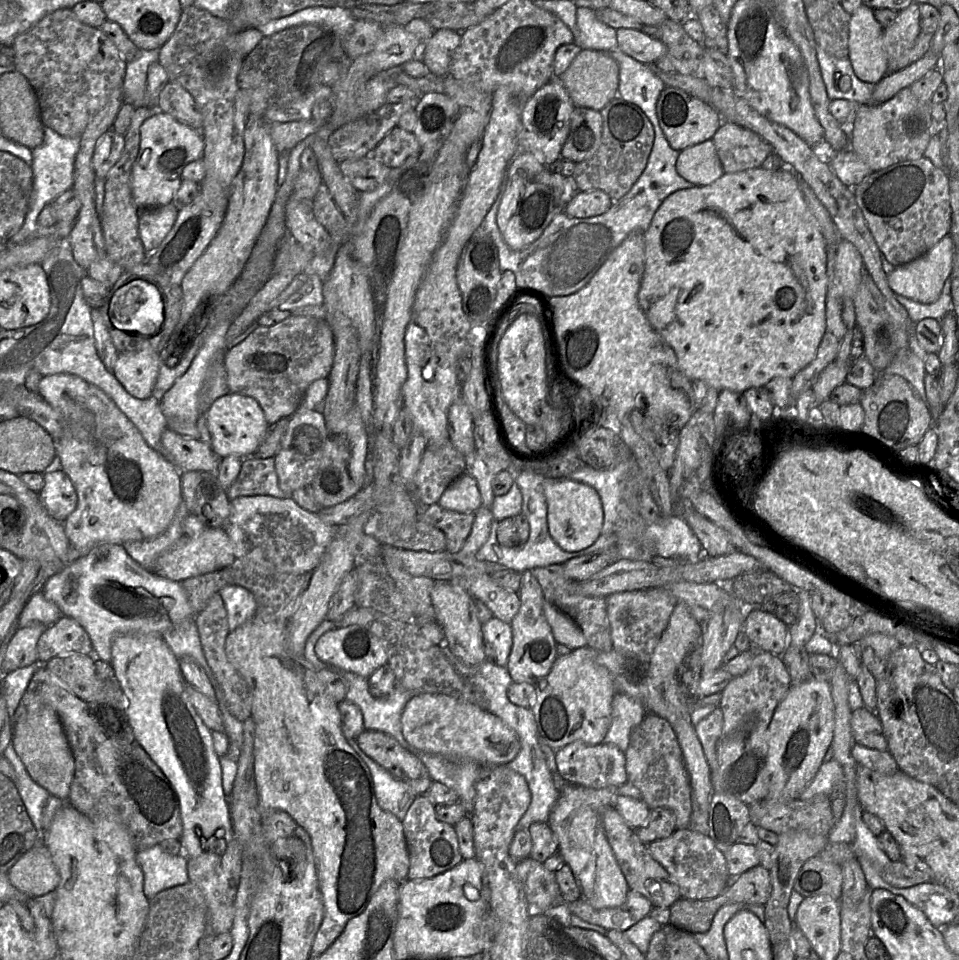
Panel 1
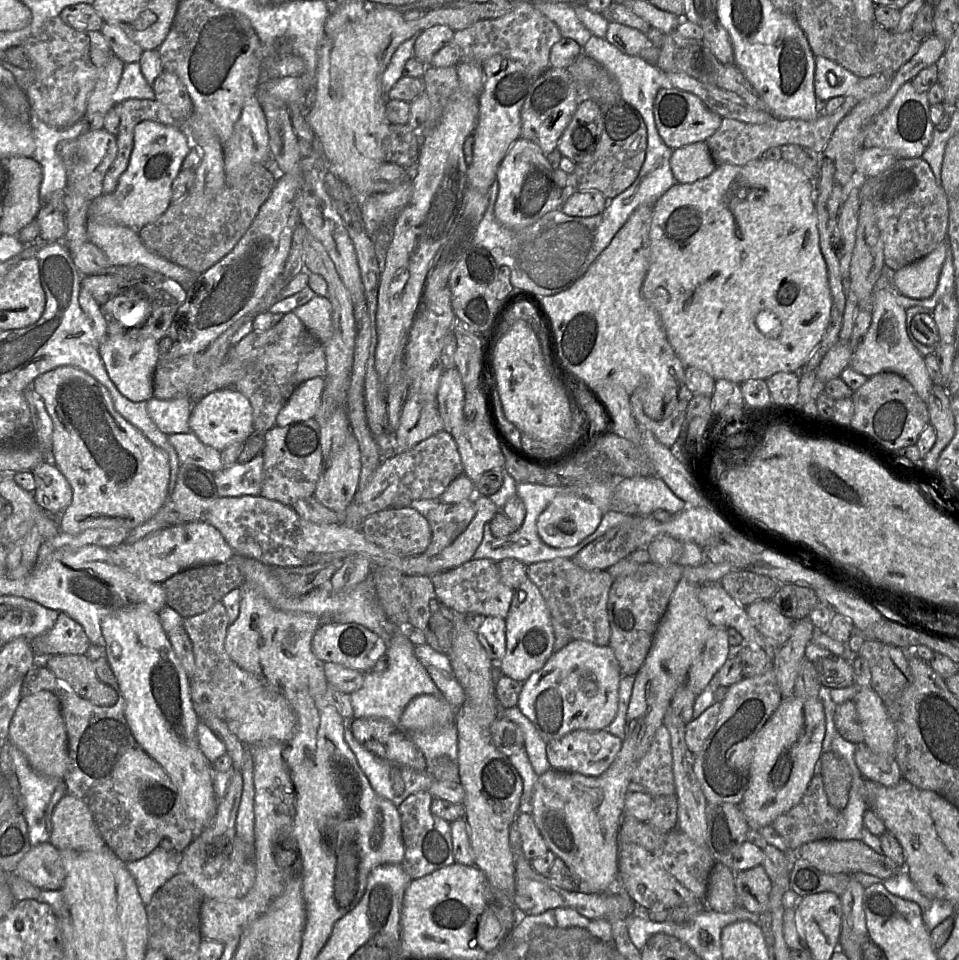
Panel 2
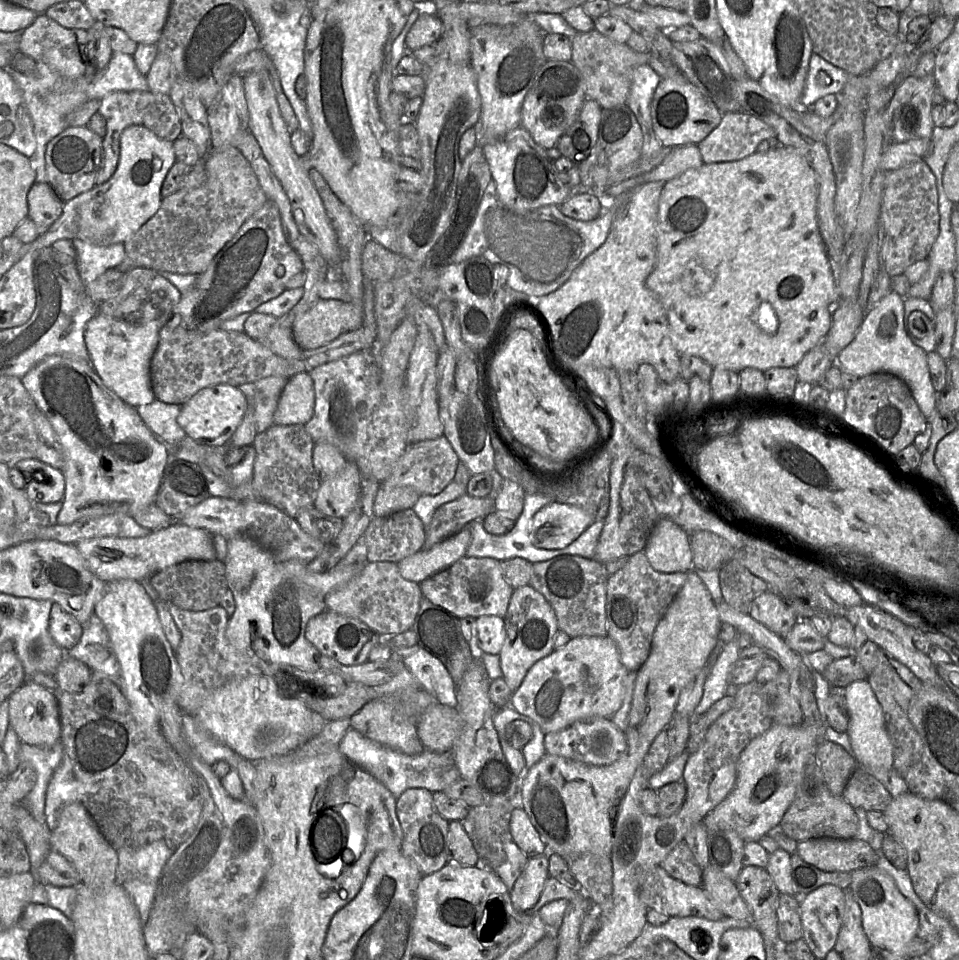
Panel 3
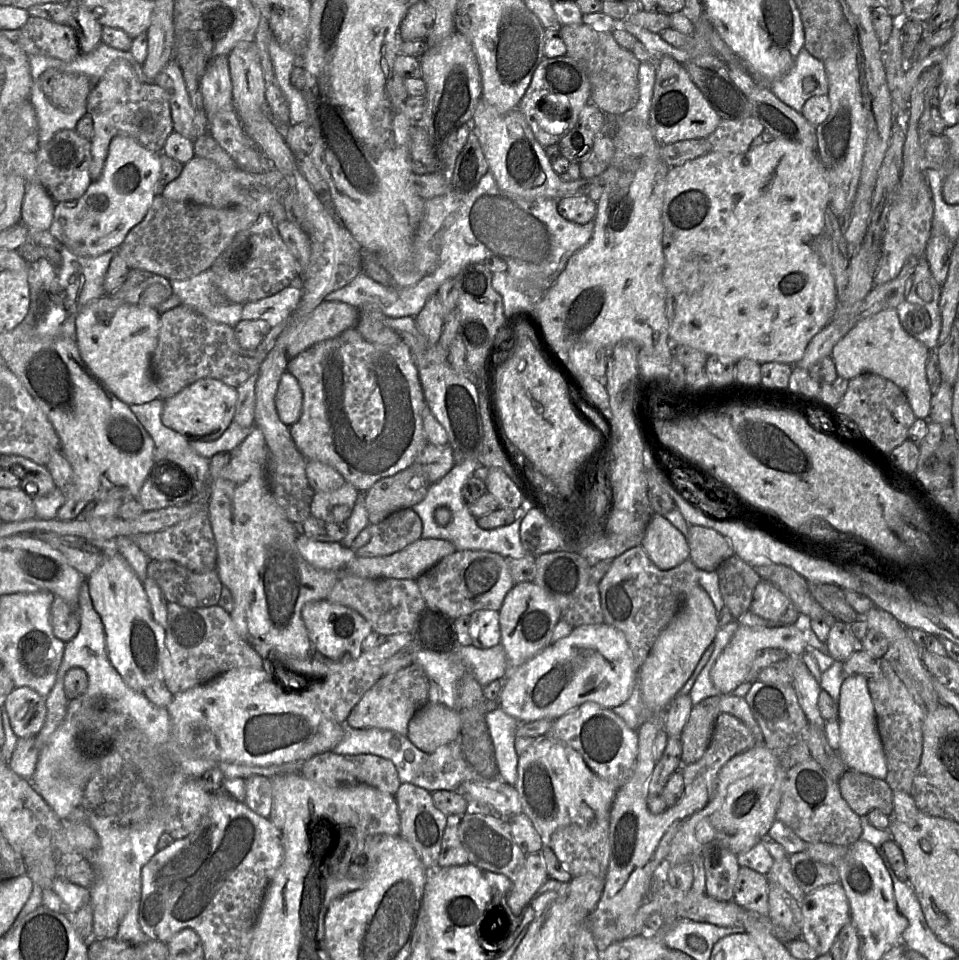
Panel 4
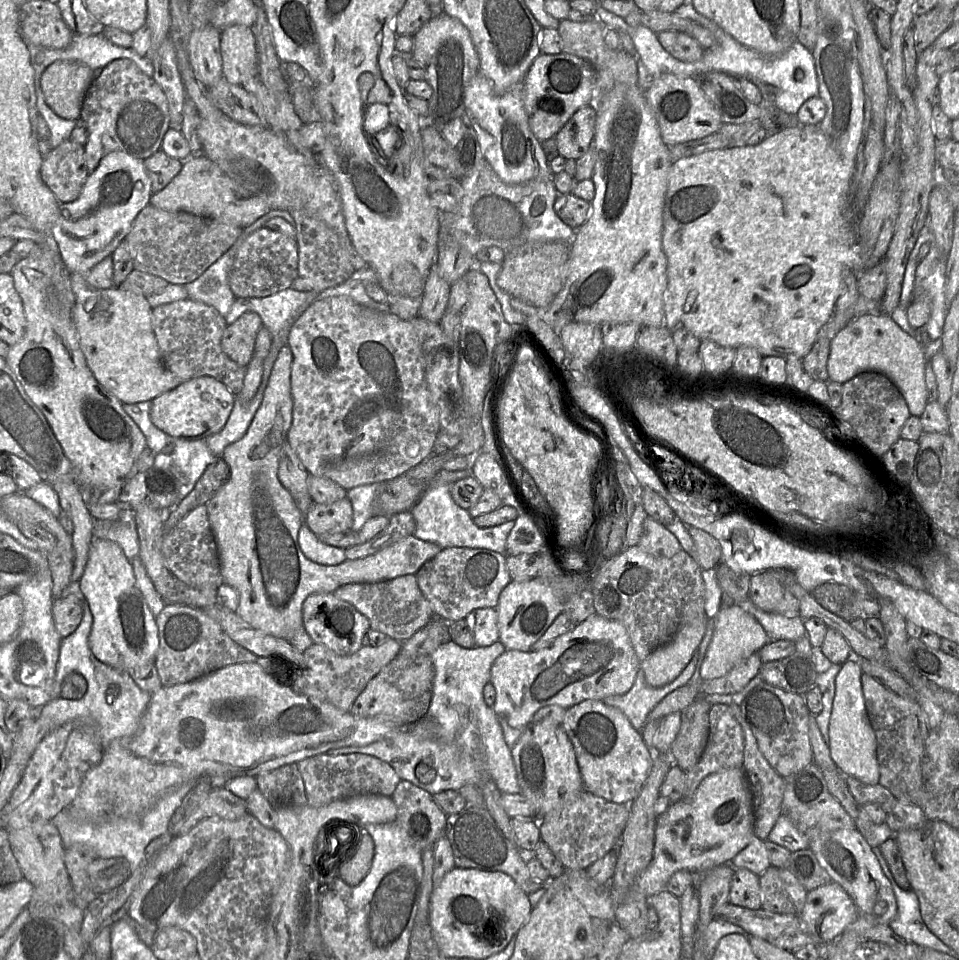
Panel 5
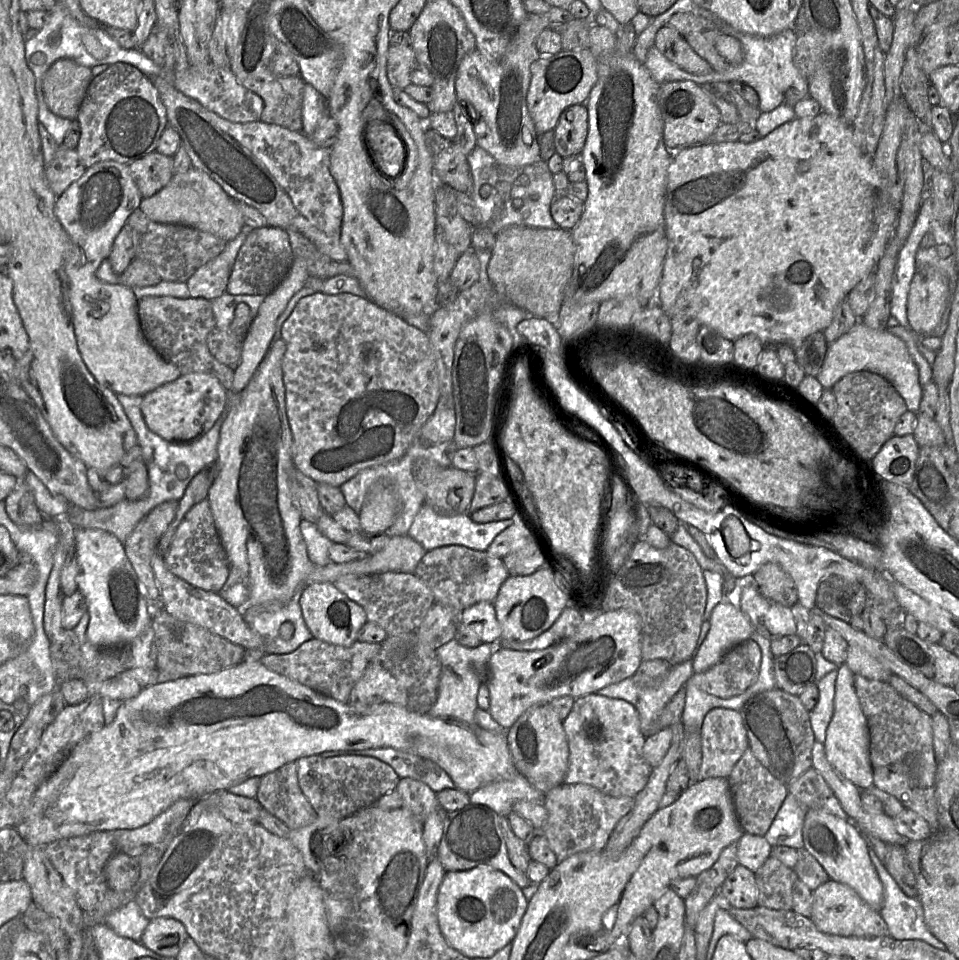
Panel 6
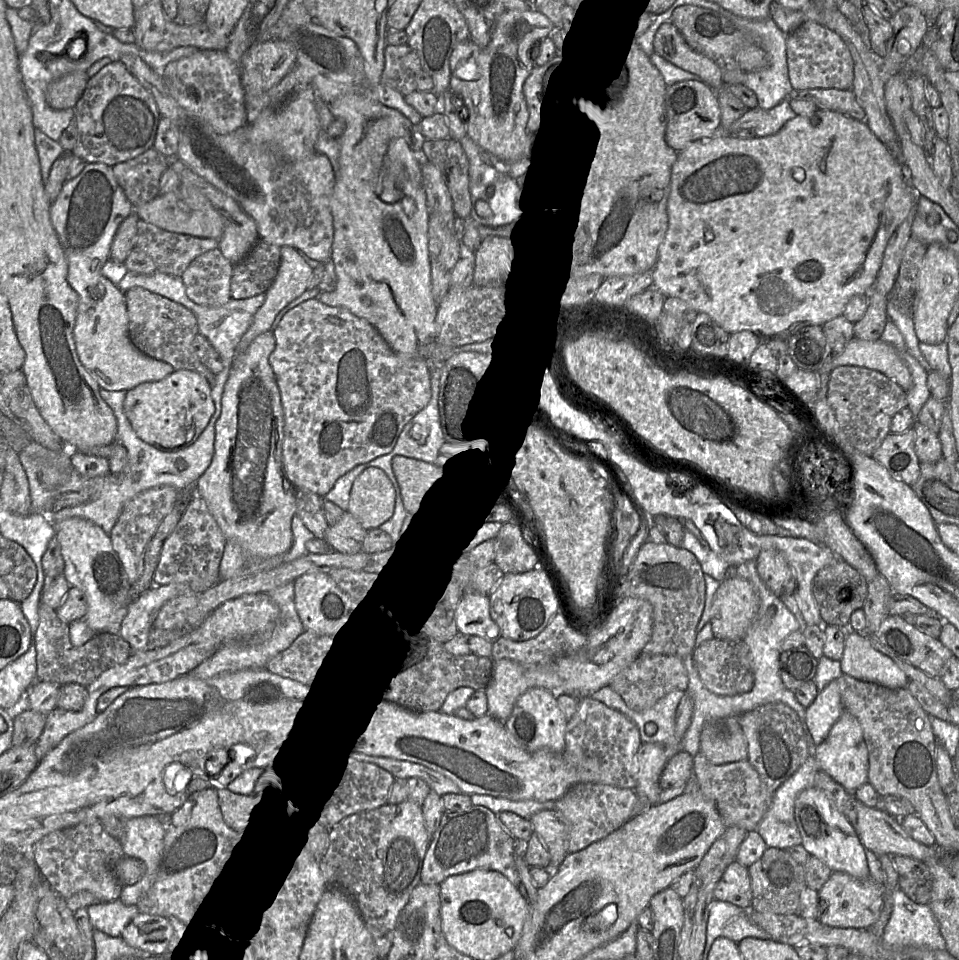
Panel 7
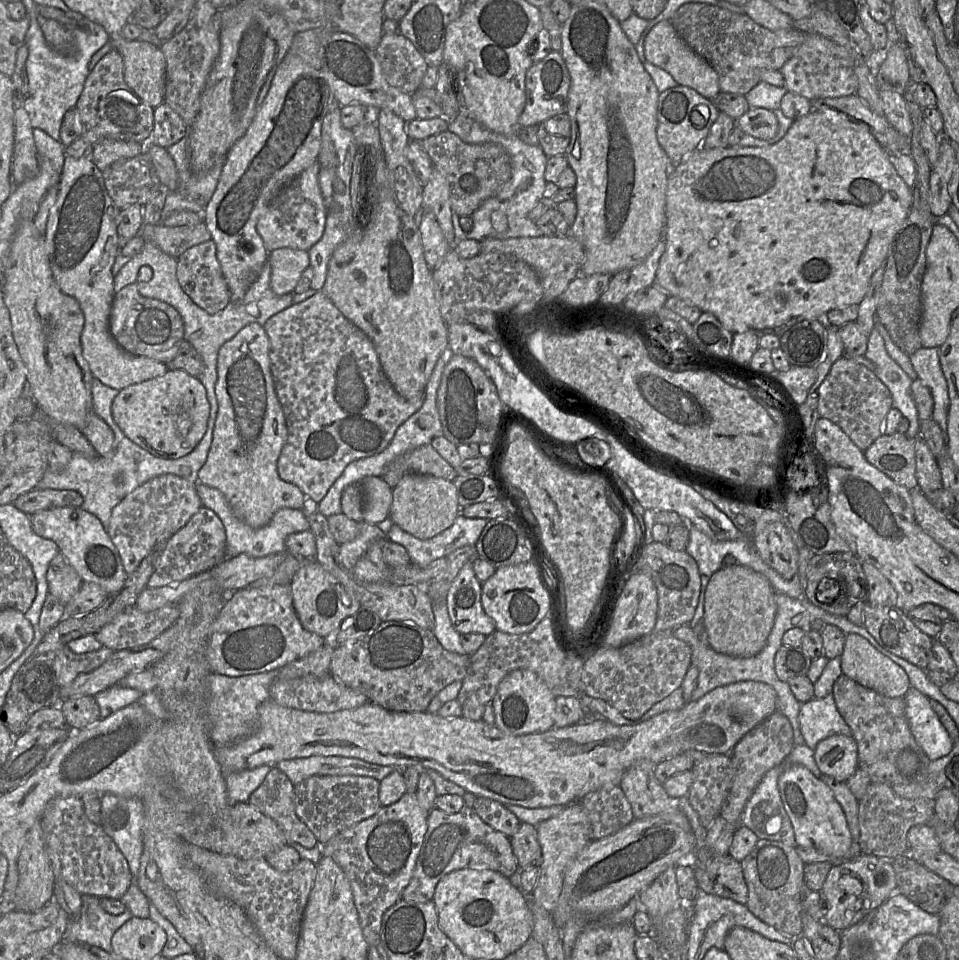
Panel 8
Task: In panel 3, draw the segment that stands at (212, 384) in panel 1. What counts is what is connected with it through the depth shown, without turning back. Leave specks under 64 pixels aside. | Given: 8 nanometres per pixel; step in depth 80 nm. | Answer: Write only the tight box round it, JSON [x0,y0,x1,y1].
[135,399,186,445]

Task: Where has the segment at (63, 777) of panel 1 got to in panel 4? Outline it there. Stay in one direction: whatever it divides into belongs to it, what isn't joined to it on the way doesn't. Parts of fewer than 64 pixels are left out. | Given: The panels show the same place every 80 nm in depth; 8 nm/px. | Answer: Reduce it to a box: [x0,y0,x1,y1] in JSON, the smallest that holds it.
[3,687,46,738]

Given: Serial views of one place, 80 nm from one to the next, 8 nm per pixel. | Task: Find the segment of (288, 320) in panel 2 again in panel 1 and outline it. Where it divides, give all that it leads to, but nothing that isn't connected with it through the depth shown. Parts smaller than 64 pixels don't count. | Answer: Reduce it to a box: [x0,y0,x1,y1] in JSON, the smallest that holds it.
[225,315,334,426]

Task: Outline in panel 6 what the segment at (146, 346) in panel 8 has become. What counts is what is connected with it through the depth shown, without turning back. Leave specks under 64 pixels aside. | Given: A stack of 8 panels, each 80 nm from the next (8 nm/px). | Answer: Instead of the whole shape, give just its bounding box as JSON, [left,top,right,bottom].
[137,296,234,392]

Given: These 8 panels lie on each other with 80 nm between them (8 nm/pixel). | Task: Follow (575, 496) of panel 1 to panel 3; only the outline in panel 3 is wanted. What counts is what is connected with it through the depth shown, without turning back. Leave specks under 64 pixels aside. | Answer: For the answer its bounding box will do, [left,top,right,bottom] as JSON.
[529,501,594,548]

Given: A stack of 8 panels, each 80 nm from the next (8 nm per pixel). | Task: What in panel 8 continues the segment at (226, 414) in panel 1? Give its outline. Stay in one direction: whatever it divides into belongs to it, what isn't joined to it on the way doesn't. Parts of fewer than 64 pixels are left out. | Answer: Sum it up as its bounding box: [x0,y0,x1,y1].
[111,370,210,459]

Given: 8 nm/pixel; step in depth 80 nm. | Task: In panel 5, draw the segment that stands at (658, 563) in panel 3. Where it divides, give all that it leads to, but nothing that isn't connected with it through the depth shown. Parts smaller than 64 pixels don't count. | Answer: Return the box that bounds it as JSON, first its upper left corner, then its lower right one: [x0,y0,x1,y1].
[638,516,682,558]

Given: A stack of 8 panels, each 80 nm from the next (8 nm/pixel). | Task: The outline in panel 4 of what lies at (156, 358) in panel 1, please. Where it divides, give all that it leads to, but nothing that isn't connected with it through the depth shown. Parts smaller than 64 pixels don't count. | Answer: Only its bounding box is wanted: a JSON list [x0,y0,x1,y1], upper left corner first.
[76,294,160,405]

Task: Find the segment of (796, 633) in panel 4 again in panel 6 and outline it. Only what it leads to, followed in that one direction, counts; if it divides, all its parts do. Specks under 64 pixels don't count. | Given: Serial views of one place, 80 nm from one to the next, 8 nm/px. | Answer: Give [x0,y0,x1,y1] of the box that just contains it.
[693,591,753,673]

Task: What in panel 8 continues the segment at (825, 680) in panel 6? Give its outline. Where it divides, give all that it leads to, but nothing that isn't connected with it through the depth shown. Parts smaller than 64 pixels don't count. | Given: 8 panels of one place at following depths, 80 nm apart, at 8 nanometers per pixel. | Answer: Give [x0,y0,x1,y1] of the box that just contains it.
[799,694,851,749]

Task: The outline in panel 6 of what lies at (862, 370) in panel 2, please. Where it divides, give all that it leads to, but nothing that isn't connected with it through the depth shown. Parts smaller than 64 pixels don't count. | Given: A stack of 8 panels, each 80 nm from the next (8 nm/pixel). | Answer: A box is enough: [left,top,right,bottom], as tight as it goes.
[816,320,923,413]

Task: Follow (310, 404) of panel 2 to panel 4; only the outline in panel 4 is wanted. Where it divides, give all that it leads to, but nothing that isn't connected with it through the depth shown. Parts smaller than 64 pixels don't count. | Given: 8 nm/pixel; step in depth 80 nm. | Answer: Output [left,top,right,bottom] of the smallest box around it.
[275,370,303,426]

